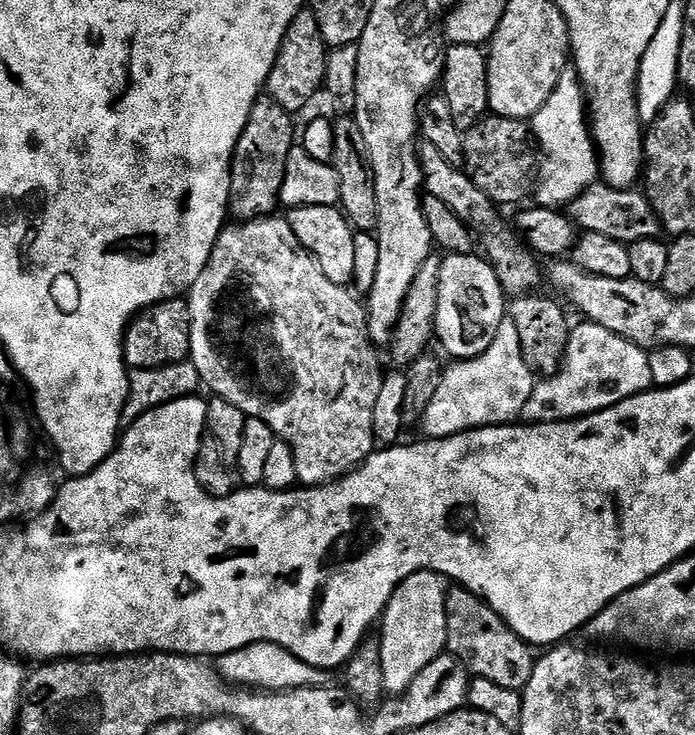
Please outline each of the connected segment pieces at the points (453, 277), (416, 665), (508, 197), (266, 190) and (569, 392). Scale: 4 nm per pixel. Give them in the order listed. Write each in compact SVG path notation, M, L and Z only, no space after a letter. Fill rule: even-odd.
M479 255L443 257L442 278L438 290L436 336L438 344L456 360L472 360L494 342L498 326L506 318L506 297L487 259Z
M435 572L410 574L394 590L378 624L382 650L382 682L388 694L407 690L410 682L434 662L448 646L446 638L446 584Z
M491 114L486 115L472 129L463 133L462 164L470 179L478 186L478 190L482 190L482 194L486 194L498 206L520 203L520 205L523 205L525 203L523 200L527 196L529 199L533 195L534 185L538 180L538 148L534 143L531 127L522 120L511 120L505 116Z
M264 94L254 102L250 110L250 118L242 130L242 134L236 143L236 149L232 155L232 181L230 182L230 194L228 195L228 211L237 221L261 220L264 216L273 215L280 204L280 187L286 174L286 162L290 158L290 150L298 136L298 128L292 125L293 113L287 112L272 97Z
M580 322L568 334L568 345L564 351L564 361L554 375L541 379L533 388L530 398L524 407L523 419L530 424L552 424L556 420L579 420L595 412L606 410L618 402L631 396L637 396L653 387L650 378L649 353L645 349L634 346L626 338L614 334L597 324Z

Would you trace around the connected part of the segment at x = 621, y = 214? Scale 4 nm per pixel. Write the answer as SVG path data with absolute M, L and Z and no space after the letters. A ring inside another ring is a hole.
M603 182L592 184L578 198L571 201L566 208L577 229L584 232L603 234L606 238L631 245L640 240L651 240L661 235L660 220L649 204L645 193L637 189L610 187ZM637 191L637 192L636 192Z

